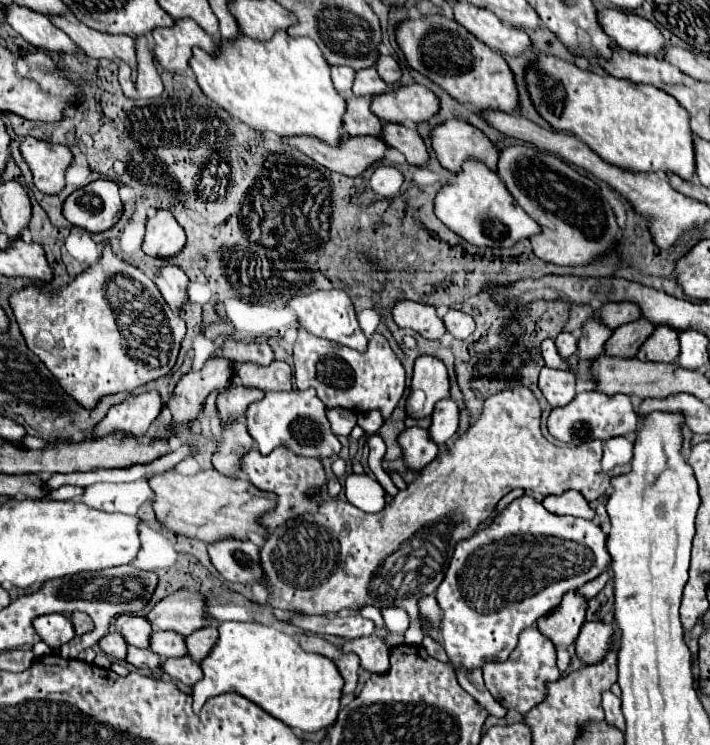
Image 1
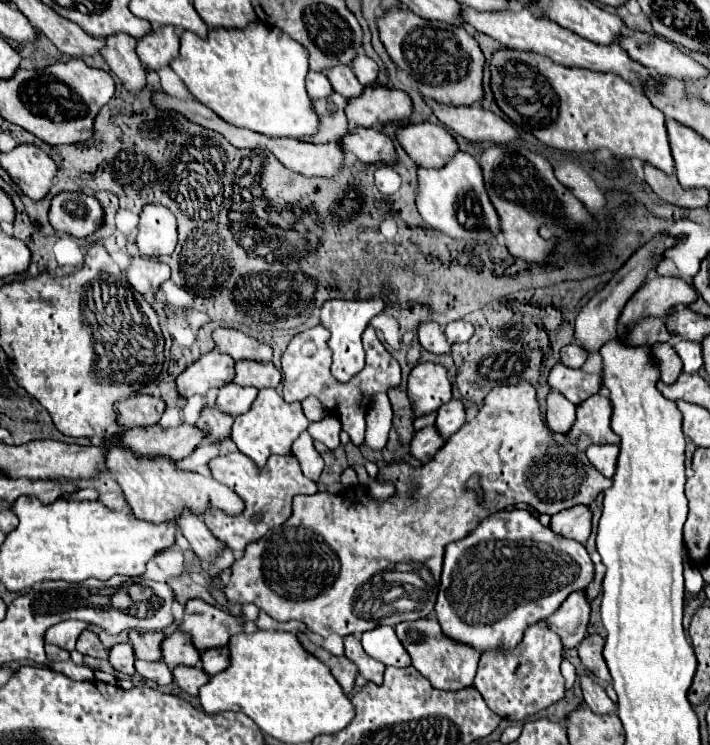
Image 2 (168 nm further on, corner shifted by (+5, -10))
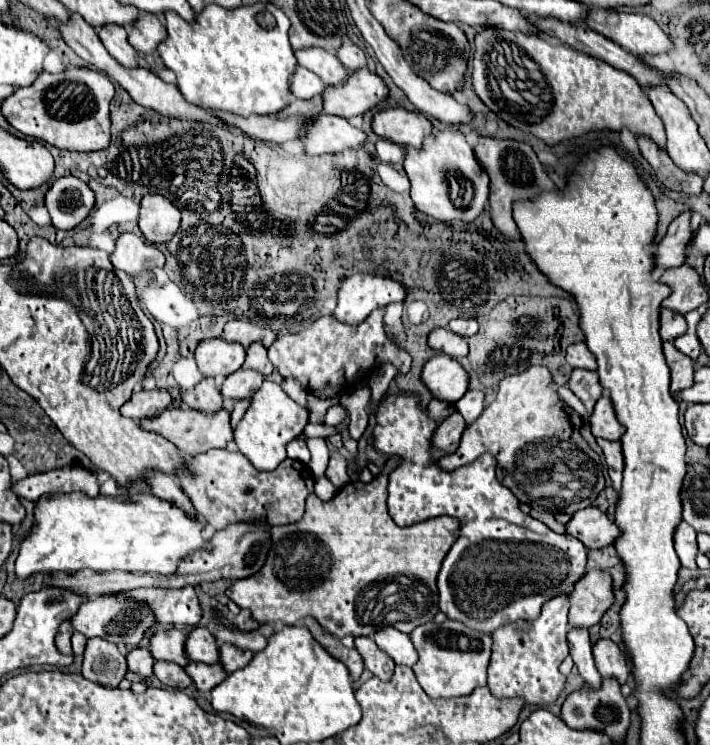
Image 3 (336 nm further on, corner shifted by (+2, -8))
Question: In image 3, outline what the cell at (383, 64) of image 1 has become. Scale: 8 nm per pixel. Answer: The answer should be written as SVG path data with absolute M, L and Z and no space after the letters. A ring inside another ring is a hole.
M347 37L343 39L343 43L341 43L341 47L337 49L335 55L343 63L343 67L347 67L347 69L365 67L365 53L355 43L351 43Z

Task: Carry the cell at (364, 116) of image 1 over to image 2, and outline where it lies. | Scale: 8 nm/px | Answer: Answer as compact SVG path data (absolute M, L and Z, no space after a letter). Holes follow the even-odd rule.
M334 93L328 99L318 99L316 113L320 115L320 131L304 141L330 143L330 141L338 141L344 135L348 135L352 131L352 127L344 113L346 105L348 105L348 99L344 99L340 93Z

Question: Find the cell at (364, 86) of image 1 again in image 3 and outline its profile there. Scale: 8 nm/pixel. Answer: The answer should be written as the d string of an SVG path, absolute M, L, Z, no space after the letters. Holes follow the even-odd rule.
M307 47L307 49L297 49L293 53L297 63L317 73L325 85L337 85L339 81L347 79L347 69L343 69L343 65L339 65L339 59L325 49Z

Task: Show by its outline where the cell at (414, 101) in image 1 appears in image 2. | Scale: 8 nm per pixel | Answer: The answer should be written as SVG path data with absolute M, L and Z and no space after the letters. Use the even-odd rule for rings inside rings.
M368 87L360 99L352 99L346 107L346 117L356 127L384 127L404 121L412 115L412 99L396 87Z

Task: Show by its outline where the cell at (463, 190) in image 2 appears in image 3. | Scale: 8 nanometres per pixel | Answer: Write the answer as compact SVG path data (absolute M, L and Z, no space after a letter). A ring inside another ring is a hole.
M435 129L435 133L423 141L421 149L405 147L403 169L411 181L411 199L425 215L439 221L473 221L487 205L489 177L477 163L473 149L461 131Z

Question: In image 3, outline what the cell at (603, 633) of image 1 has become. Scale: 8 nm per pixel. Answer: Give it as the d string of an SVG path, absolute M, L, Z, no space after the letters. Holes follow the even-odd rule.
M599 639L593 645L593 657L595 657L595 667L603 677L613 677L621 685L627 683L631 671L627 667L627 659L617 643L611 639Z

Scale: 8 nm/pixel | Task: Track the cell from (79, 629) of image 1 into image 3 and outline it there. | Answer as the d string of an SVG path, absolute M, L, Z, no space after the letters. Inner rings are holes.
M89 639L81 673L93 683L113 689L127 673L127 659L117 645L111 645L103 639Z

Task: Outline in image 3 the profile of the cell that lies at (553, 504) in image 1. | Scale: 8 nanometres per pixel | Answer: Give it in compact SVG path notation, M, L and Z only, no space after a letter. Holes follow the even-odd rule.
M587 507L571 517L571 521L565 525L567 533L577 537L587 549L603 549L607 545L613 545L621 529L607 517L607 513L599 511L597 507Z

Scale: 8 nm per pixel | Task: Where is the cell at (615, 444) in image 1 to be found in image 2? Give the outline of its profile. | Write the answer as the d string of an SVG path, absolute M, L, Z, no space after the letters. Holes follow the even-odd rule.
M596 445L596 447L588 447L586 457L592 463L592 467L596 467L602 475L612 477L616 471L616 463L618 463L618 445Z

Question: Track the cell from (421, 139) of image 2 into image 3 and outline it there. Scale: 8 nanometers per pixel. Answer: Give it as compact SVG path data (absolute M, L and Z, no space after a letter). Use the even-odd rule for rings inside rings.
M389 107L375 113L371 119L371 129L383 139L415 147L419 147L423 137L431 135L433 131L429 119L423 113L407 111L403 107Z

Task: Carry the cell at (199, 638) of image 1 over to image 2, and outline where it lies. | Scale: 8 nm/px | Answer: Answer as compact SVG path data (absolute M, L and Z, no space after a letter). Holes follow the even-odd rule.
M214 647L200 653L200 665L206 675L216 675L218 671L224 671L228 665L228 649L226 647Z

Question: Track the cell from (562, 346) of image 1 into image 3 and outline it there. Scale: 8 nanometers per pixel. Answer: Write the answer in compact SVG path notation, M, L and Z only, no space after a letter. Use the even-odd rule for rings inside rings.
M573 343L567 347L567 363L579 369L589 369L589 371L597 369L595 355L587 349L585 343Z

